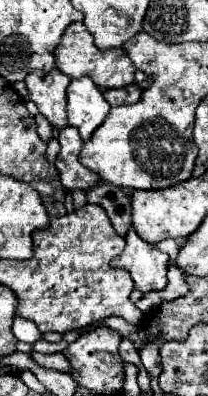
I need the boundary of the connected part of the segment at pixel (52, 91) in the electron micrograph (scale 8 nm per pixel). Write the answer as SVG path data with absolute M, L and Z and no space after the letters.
M52 69L50 73L30 73L26 77L26 87L30 91L30 99L36 103L40 115L48 119L48 123L56 129L64 129L66 121L66 89L70 77Z

